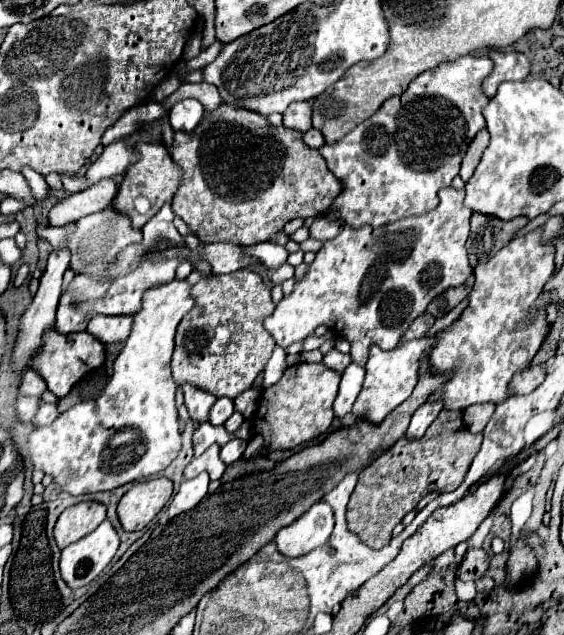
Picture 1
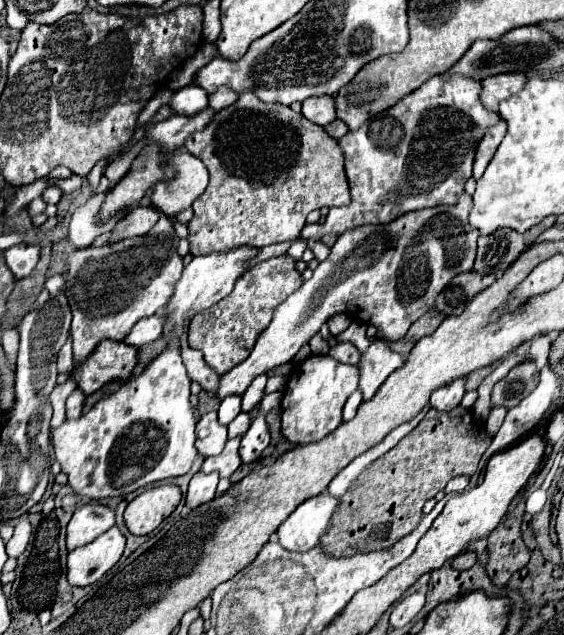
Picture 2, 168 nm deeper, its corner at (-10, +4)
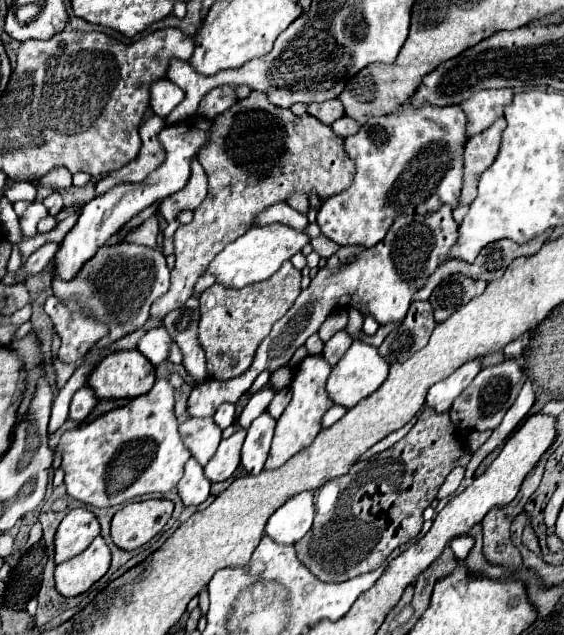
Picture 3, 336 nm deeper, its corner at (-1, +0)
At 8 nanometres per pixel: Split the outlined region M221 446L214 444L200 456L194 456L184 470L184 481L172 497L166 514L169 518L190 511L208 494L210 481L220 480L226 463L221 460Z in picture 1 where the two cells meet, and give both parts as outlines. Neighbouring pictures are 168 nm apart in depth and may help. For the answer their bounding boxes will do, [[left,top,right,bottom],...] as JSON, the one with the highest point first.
[[184,444,226,481],[166,472,210,518]]

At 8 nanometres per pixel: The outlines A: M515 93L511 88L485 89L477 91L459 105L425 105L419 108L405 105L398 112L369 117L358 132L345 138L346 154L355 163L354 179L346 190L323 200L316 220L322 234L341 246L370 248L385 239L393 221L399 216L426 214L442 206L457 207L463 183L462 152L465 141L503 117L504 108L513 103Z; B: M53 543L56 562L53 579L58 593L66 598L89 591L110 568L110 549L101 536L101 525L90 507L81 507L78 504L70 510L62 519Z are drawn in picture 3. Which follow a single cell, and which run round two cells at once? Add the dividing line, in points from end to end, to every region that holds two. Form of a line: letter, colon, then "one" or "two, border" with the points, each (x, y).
A: two, border (460, 104), (459, 106), (465, 115), (465, 137), (467, 139)
B: two, border (100, 535), (83, 550), (56, 565)

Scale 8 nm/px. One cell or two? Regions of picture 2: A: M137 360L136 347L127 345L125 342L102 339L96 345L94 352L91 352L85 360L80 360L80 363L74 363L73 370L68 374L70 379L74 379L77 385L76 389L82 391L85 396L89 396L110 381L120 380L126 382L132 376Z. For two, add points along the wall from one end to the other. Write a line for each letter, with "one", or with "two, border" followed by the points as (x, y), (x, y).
A: one

